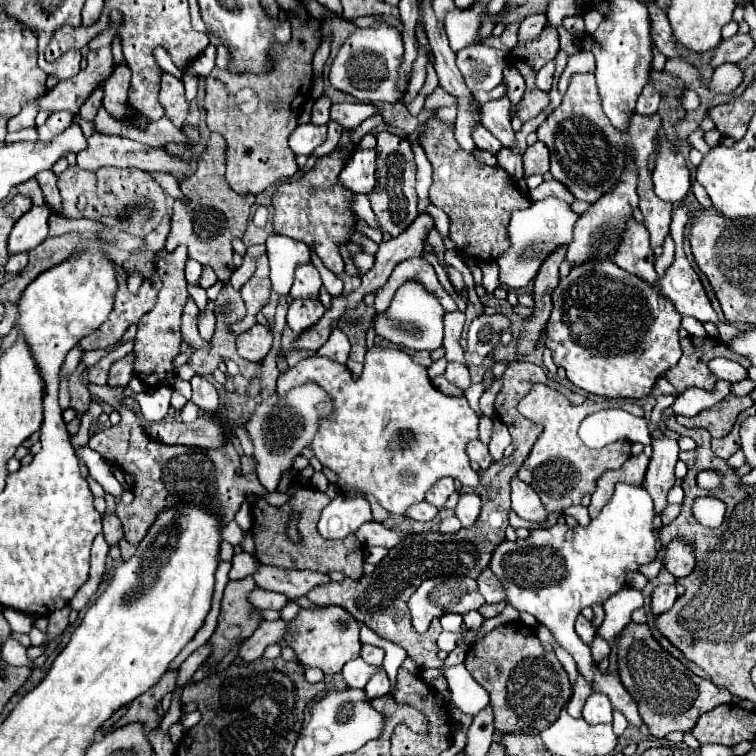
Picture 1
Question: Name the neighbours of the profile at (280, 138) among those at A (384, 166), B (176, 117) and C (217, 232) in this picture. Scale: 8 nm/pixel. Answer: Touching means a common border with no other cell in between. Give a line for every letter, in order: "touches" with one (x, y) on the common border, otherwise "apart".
A: apart
B: apart
C: touches (226, 167)

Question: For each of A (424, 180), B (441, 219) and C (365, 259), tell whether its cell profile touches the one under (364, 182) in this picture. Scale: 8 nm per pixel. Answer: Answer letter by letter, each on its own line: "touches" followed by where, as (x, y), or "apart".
A: apart
B: apart
C: apart

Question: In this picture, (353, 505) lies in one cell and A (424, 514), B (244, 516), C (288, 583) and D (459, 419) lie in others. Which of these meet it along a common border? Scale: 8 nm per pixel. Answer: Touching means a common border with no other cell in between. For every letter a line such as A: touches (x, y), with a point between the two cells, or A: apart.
A: apart
B: apart
C: apart
D: touches (353, 494)

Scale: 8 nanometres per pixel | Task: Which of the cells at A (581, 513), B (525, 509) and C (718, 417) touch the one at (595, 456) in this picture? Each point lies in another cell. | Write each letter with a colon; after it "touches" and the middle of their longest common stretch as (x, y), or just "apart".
A: touches (571, 505)
B: touches (535, 492)
C: apart

